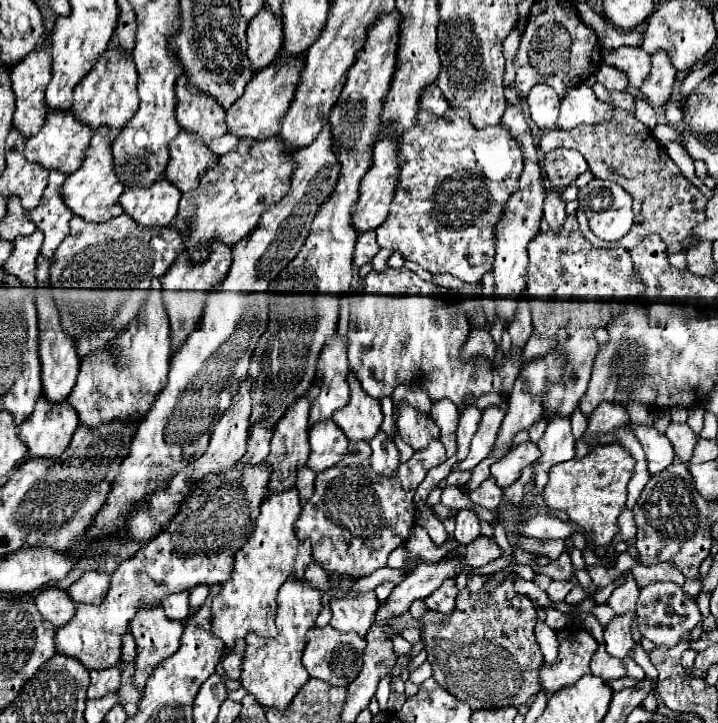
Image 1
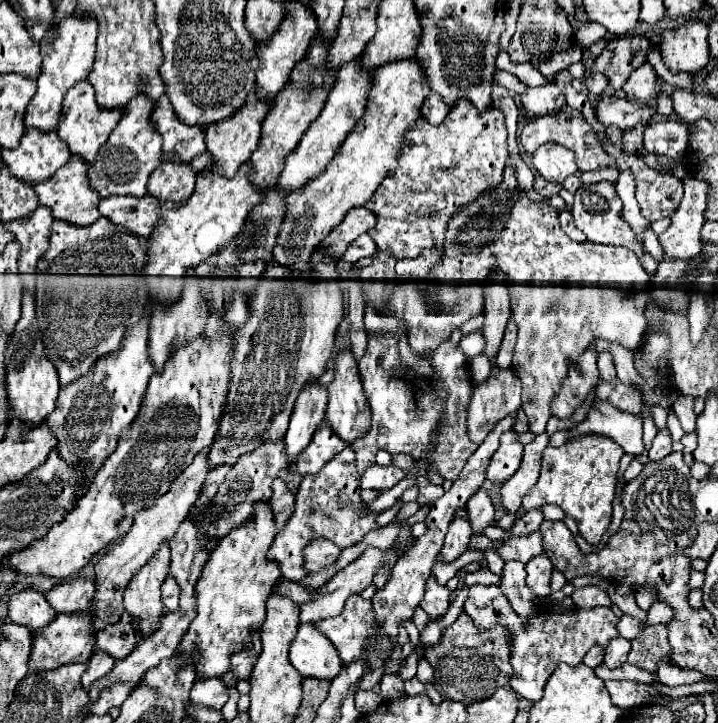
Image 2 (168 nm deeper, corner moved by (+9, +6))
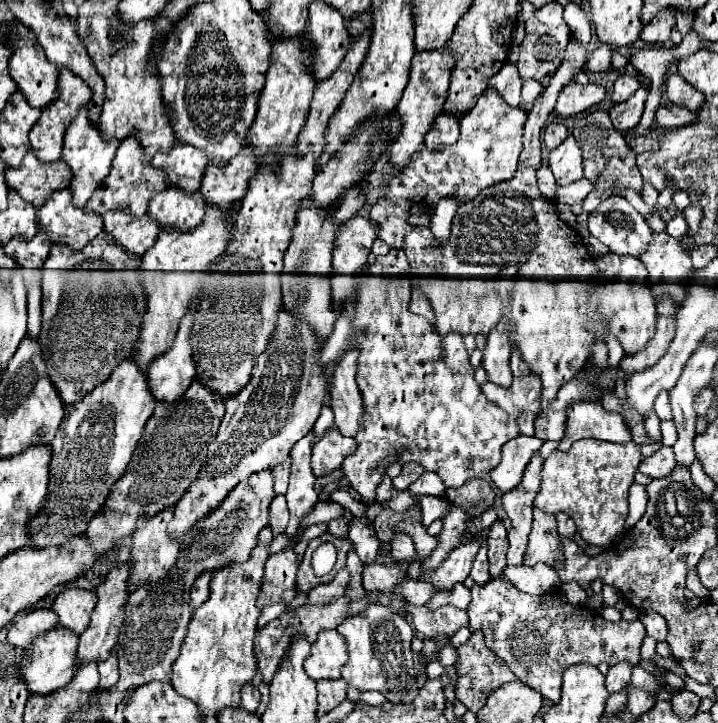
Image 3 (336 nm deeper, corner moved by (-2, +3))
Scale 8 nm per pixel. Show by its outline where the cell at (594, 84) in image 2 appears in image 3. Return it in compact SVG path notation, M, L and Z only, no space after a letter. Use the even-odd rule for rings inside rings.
M572 81L568 86L562 88L558 102L554 106L554 114L556 116L574 116L590 106L600 104L606 98L606 88L600 84L580 84L580 82Z

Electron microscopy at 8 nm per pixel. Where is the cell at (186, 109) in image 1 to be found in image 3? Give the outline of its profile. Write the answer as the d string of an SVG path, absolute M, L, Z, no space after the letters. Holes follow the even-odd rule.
M176 142L168 154L156 154L152 164L168 172L172 186L180 186L184 192L196 192L200 190L208 158L202 150Z

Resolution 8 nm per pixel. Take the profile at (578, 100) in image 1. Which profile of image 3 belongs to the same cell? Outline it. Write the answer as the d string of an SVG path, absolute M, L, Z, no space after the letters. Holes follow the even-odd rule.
M668 104L668 106L660 106L656 110L656 126L660 130L672 130L672 128L680 128L684 124L692 124L696 120L696 114L688 114L688 110L676 106L676 104Z

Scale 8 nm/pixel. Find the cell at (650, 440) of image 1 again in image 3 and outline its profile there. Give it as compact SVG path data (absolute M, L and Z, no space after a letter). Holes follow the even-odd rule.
M572 402L568 406L568 428L558 450L568 452L576 440L596 438L616 444L634 442L632 430L624 416L618 412L608 412L600 402Z

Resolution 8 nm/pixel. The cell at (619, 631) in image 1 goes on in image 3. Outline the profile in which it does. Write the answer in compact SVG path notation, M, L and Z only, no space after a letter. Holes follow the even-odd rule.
M624 660L624 662L618 662L610 668L610 672L606 674L606 686L608 686L608 692L614 694L614 692L622 692L624 686L630 682L630 674L632 674L632 668L634 664Z

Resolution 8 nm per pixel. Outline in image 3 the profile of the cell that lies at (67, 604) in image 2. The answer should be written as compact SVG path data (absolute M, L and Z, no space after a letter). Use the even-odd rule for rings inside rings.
M68 588L58 594L52 610L60 618L60 626L70 628L74 634L82 634L90 622L90 614L96 606L96 594L92 590Z

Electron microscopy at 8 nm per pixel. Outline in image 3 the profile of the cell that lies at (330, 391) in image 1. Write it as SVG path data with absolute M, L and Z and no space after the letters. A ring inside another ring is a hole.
M310 430L290 452L292 458L292 472L290 472L290 484L286 492L288 510L290 510L290 522L286 528L286 536L296 538L298 524L302 516L316 504L318 492L314 490L314 474L310 470L310 456L314 446L314 430Z

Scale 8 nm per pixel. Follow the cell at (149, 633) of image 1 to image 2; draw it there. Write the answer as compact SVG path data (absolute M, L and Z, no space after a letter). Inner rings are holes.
M163 543L159 551L141 567L125 589L125 611L139 621L139 631L143 637L153 635L157 629L163 603L161 585L169 575L169 545Z

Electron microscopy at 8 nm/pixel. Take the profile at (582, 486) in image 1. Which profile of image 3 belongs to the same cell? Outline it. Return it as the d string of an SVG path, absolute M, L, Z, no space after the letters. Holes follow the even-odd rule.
M578 440L572 444L568 452L554 450L544 460L544 480L532 506L548 514L554 514L558 510L566 512L576 522L580 536L588 544L612 548L616 546L616 542L622 540L622 534L624 534L624 522L628 516L628 488L634 482L634 474L640 462L642 462L642 454L638 444L630 442L628 446L620 446L612 442L600 442L600 440Z

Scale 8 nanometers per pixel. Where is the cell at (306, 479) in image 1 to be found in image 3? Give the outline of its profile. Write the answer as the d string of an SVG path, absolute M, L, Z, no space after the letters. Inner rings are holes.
M280 494L272 500L270 506L270 528L274 530L274 536L284 534L288 526L288 508L286 508L286 498Z

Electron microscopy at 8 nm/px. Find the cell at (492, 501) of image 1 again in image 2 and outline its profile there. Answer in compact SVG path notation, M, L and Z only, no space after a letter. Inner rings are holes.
M479 489L467 503L467 519L473 527L473 535L483 535L485 527L493 523L493 505L485 489Z

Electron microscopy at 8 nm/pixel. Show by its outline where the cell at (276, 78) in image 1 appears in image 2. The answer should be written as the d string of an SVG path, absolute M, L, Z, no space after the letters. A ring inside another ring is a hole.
M253 91L253 93L249 93L249 97L247 97L247 105L245 105L243 109L239 109L233 117L229 117L229 119L225 119L225 121L221 121L221 123L213 123L213 125L209 125L209 127L205 129L207 153L211 155L213 163L223 169L225 177L231 179L231 177L239 171L239 167L249 161L251 153L257 149L257 145L259 145L259 135L261 135L261 123L263 123L263 119L265 119L267 111L269 111L269 107L267 107L265 103L261 103L261 99L257 99L257 95L255 95L255 91Z

